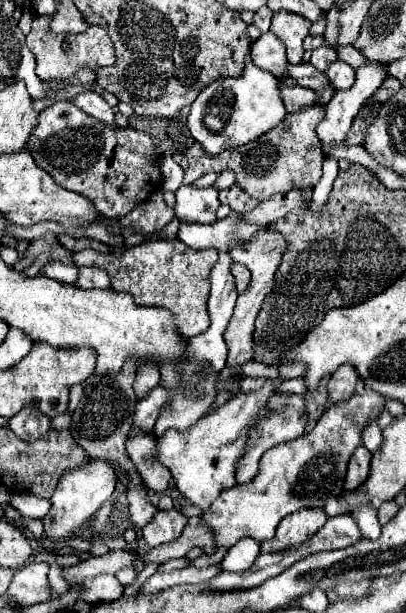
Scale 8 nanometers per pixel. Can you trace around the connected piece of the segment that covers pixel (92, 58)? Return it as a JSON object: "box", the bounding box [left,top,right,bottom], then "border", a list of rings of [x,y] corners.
{"box":[26,16,114,82],"border":[[[38,16],[32,22],[32,30],[26,36],[28,48],[36,56],[36,74],[40,80],[52,82],[60,80],[66,82],[78,74],[80,68],[90,68],[98,70],[102,66],[112,66],[114,64],[114,46],[108,36],[108,32],[102,26],[90,26],[86,32],[80,34],[52,34],[50,32],[50,16]]]}

